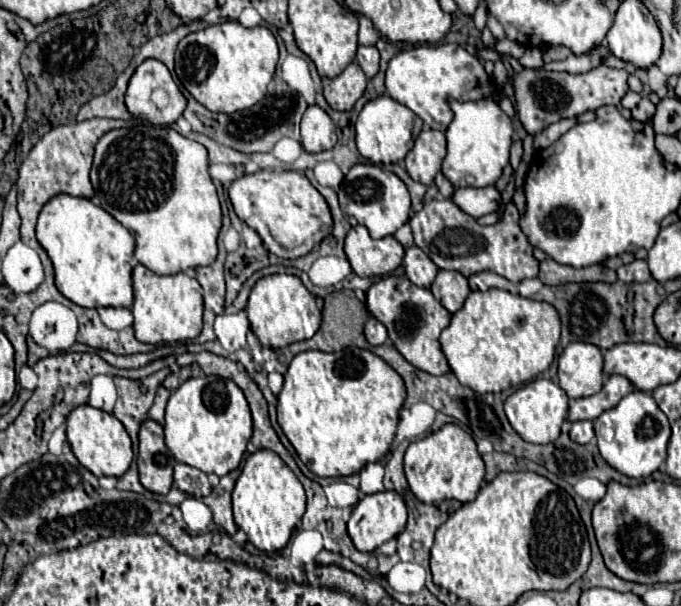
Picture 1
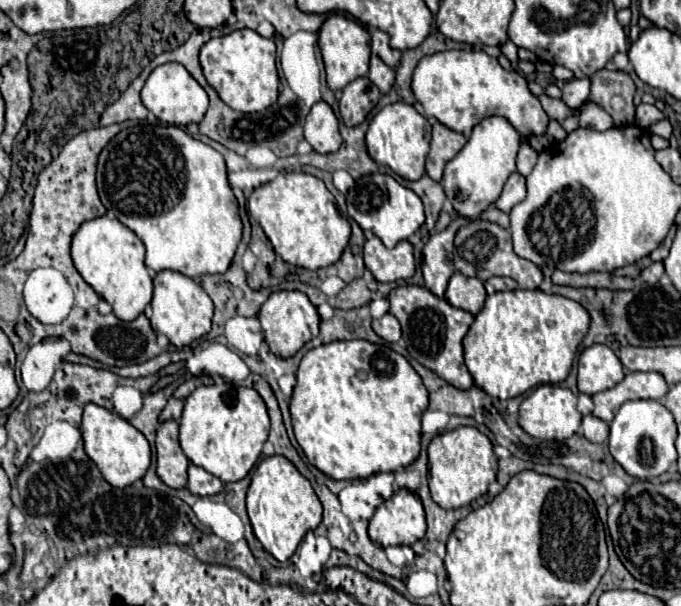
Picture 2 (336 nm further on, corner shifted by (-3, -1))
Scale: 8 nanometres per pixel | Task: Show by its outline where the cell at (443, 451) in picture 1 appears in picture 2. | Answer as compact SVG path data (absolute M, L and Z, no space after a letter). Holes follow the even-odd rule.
M458 427L432 439L428 447L428 469L432 499L444 509L458 509L470 505L488 491L488 485L496 479L498 459L484 433L476 427Z

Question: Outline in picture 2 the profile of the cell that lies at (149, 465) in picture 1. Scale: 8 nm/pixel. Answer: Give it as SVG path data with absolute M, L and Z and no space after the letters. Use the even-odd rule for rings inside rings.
M164 421L156 433L156 459L158 459L158 475L160 479L172 487L182 489L188 481L188 457L184 457L178 443L178 423Z

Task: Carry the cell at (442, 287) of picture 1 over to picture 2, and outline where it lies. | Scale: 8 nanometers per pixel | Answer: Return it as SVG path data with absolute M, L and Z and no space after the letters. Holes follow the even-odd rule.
M456 271L452 275L452 279L450 279L450 283L448 283L446 301L452 307L464 309L464 311L476 315L484 307L486 289L484 289L484 285L482 285L480 279L466 277L466 275L462 275L462 273Z

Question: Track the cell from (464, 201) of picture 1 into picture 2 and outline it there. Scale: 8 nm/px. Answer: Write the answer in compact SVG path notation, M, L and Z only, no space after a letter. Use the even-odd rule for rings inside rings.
M512 173L504 185L500 199L496 201L496 207L504 213L510 213L510 209L524 199L526 199L526 179L520 173Z

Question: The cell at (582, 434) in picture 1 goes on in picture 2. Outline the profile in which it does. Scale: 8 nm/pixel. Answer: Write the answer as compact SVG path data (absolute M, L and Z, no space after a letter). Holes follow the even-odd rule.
M586 415L582 419L582 429L584 429L584 437L592 443L604 443L608 439L608 423L594 415Z

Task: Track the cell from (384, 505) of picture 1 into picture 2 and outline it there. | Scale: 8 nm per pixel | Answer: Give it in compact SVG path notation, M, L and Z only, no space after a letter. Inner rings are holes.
M400 489L384 501L370 521L368 535L382 547L414 545L426 533L426 517L420 497L408 489Z

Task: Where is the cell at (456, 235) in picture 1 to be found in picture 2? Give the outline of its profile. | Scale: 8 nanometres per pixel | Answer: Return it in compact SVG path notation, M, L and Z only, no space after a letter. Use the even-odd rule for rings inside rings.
M476 219L464 227L458 229L456 237L454 237L454 267L464 273L466 277L476 277L486 281L494 275L500 277L512 277L514 281L518 281L518 285L522 289L538 289L542 283L542 271L528 259L522 259L514 253L512 249L512 239L510 239L510 231L502 229L496 223L488 223L482 219Z

